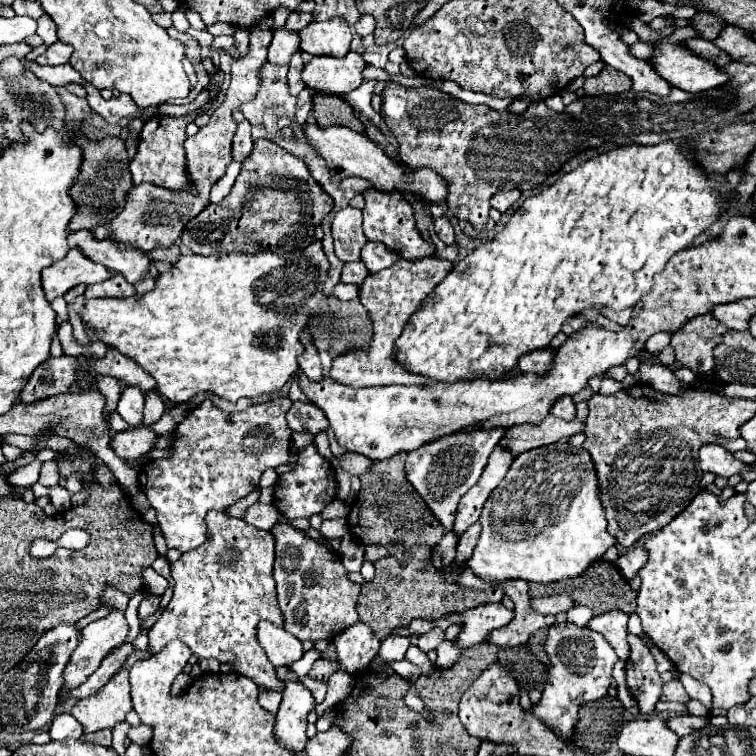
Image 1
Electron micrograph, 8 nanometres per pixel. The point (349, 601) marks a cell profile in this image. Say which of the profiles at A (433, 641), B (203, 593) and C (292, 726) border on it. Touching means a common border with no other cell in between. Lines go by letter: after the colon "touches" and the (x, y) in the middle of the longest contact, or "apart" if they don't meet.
A: apart
B: touches (274, 579)
C: apart

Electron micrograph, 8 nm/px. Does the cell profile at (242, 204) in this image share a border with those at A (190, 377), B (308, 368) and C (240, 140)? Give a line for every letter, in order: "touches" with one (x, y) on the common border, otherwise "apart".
A: touches (259, 247)
B: apart
C: touches (249, 152)

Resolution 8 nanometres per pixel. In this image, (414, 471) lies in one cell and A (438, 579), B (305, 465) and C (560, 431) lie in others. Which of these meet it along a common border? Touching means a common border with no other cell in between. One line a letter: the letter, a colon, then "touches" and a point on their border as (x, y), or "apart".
A: touches (421, 495)
B: apart
C: touches (502, 437)

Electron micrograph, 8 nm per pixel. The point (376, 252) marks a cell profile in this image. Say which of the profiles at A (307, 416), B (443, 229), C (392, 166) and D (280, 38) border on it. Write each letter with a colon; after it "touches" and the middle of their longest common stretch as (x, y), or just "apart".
A: apart
B: apart
C: apart
D: apart

